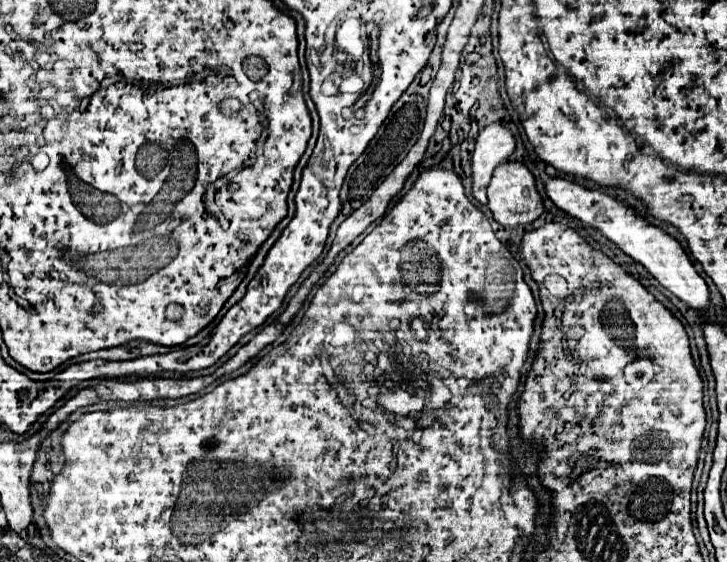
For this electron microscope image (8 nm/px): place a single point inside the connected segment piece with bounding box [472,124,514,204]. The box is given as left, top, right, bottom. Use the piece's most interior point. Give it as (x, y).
(494, 144)

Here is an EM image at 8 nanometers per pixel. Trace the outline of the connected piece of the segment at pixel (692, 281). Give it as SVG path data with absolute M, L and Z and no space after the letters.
M552 178L546 182L546 194L560 210L590 224L602 236L606 236L610 242L614 242L624 254L628 254L632 260L640 262L666 290L670 290L674 296L678 296L684 304L688 304L690 308L694 308L698 312L708 310L708 306L710 306L708 286L706 286L704 278L694 270L688 254L684 252L684 248L680 246L680 242L676 238L672 238L670 234L662 232L660 228L648 224L634 210L630 210L624 202L620 202L608 194L588 190L576 182L570 182L564 178Z

